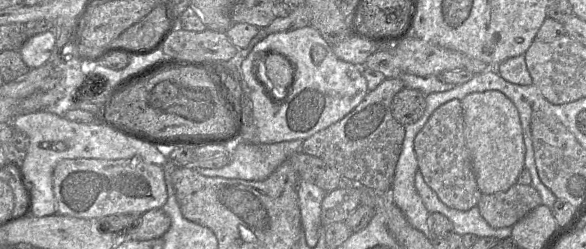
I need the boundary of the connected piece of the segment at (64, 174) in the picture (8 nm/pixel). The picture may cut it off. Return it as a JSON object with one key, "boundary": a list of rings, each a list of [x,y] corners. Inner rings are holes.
{"boundary":[[[138,157],[121,160],[85,158],[61,160],[53,171],[53,192],[57,214],[83,219],[99,219],[114,214],[142,215],[151,209],[163,208],[167,201],[163,167],[146,163]]]}

